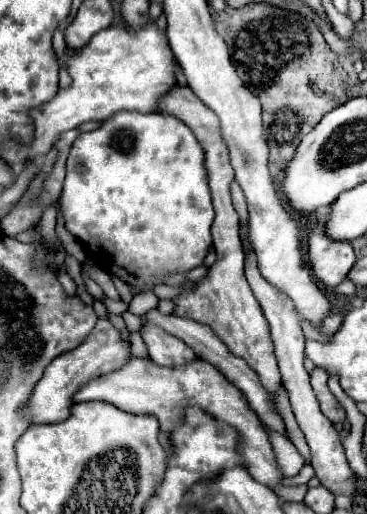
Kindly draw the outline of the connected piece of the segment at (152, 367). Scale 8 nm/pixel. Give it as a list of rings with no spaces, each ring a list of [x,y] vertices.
[[[130,359],[122,369],[112,371],[108,375],[100,375],[86,383],[78,393],[72,397],[74,403],[82,401],[106,401],[116,405],[122,411],[140,413],[140,415],[152,415],[158,419],[162,431],[170,431],[174,423],[178,423],[184,417],[186,407],[200,407],[214,415],[216,419],[236,427],[240,431],[240,453],[244,457],[248,473],[262,485],[274,489],[282,485],[282,471],[276,463],[276,453],[270,445],[268,433],[256,413],[248,407],[246,395],[222,373],[210,365],[204,359],[194,359],[190,363],[178,365],[178,367],[164,367],[154,363],[152,359]]]

